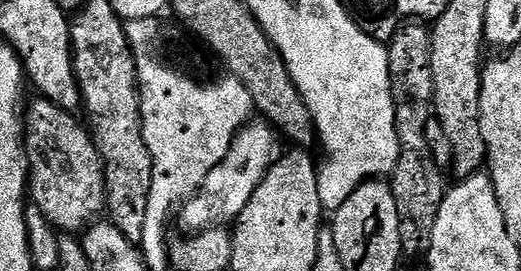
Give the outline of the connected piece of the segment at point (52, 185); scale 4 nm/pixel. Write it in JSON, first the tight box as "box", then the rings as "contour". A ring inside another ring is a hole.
{"box":[24,100,107,235],"contour":[[[37,100],[29,102],[24,113],[26,156],[30,158],[28,193],[55,229],[74,235],[95,224],[107,208],[106,162],[91,130],[82,126],[71,110]]]}

